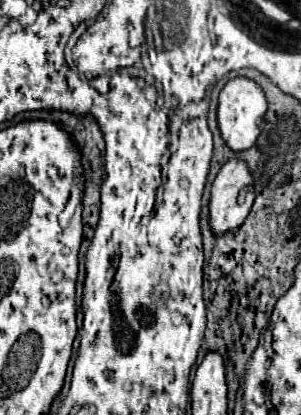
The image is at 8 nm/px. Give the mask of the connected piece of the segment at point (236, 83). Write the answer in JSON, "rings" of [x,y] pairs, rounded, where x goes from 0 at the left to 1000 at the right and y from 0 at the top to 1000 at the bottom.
{"rings":[[[777,188],[738,212],[724,236],[724,308],[738,337],[757,347],[771,366],[804,366],[844,352],[877,304],[877,275],[884,275],[884,236],[870,212],[850,198],[824,188]]]}

